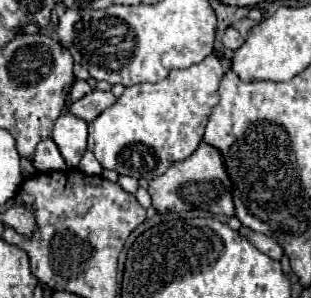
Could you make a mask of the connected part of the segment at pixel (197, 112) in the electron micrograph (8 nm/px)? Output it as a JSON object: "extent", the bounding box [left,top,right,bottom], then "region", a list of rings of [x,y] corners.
{"extent":[87,54,225,180],"region":[[[215,54],[207,56],[203,62],[193,64],[187,70],[171,70],[169,76],[161,82],[155,84],[135,84],[125,88],[125,94],[121,98],[115,100],[113,106],[109,106],[103,114],[99,114],[91,124],[89,124],[89,146],[87,150],[91,150],[95,154],[95,158],[99,160],[99,164],[107,170],[115,170],[117,174],[125,174],[125,176],[133,176],[137,180],[151,180],[157,178],[161,174],[165,174],[165,170],[179,162],[189,158],[205,132],[205,124],[207,118],[211,116],[213,108],[217,106],[219,100],[219,82],[223,78],[225,70],[219,62],[219,58]]]}

